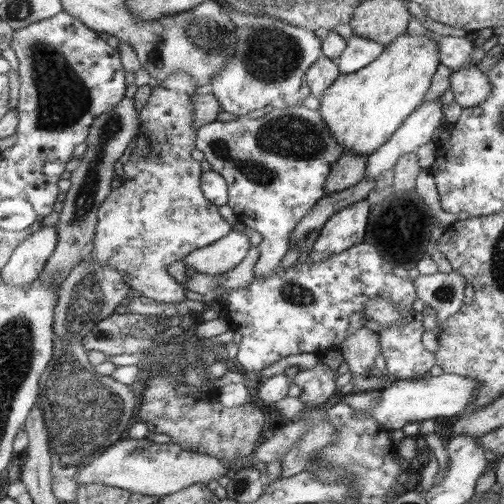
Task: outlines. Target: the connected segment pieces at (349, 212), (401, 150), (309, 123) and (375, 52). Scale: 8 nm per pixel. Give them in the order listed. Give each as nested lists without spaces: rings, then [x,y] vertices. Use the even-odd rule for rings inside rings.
[[[367,199],[358,200],[332,214],[309,251],[309,260],[320,261],[324,257],[342,253],[350,247],[366,241],[366,226],[371,205]]]
[[[440,99],[423,101],[423,103],[408,116],[403,126],[391,136],[391,139],[388,140],[386,144],[380,146],[374,153],[367,156],[366,174],[364,174],[364,177],[370,177],[370,179],[379,178],[384,171],[394,168],[394,165],[398,163],[398,160],[404,156],[404,154],[416,153],[420,146],[433,141],[433,135],[436,133],[438,127],[445,124],[443,122],[442,105]]]
[[[301,102],[293,106],[267,109],[265,114],[256,119],[249,116],[238,117],[235,120],[204,124],[196,130],[196,149],[204,153],[213,171],[219,172],[227,181],[230,189],[228,206],[236,215],[237,222],[262,234],[262,242],[257,246],[260,256],[253,271],[254,277],[266,277],[274,273],[281,264],[284,254],[290,248],[292,230],[301,222],[303,216],[319,200],[326,195],[324,184],[334,165],[346,152],[336,138],[318,109],[310,109]]]
[[[342,24],[333,28],[347,43],[344,53],[335,60],[341,74],[353,74],[368,64],[374,62],[384,51],[385,46],[354,35],[349,24]]]

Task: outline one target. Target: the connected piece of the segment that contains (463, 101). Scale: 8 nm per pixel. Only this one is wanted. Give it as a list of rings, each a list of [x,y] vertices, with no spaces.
[[[469,64],[468,67],[453,71],[449,90],[462,108],[472,108],[488,99],[492,95],[493,87],[484,72]]]

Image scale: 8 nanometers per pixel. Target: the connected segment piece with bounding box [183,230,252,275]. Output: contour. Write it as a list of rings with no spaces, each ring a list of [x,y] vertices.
[[[230,231],[216,241],[183,258],[186,268],[194,268],[202,274],[222,274],[238,266],[251,248],[250,238],[242,231]]]

